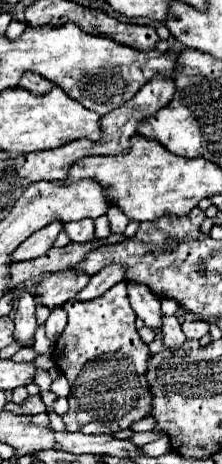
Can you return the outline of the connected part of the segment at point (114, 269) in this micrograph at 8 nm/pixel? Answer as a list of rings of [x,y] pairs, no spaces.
[[[111,265],[111,267],[103,267],[97,275],[91,277],[91,281],[87,283],[87,287],[83,291],[77,293],[79,301],[87,301],[87,299],[95,299],[101,297],[107,289],[111,289],[115,283],[123,281],[123,267],[121,265]]]

